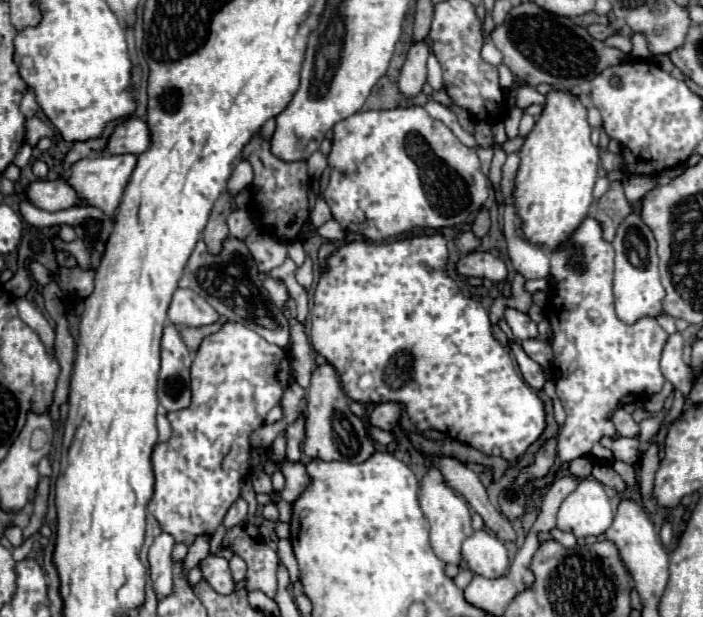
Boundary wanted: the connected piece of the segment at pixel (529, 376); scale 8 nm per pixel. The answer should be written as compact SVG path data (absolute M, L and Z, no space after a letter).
M514 343L514 345L512 345L512 353L514 353L514 357L516 357L516 363L518 363L518 367L520 367L520 373L522 373L524 381L526 381L532 389L542 391L546 379L544 379L544 375L542 375L540 365L534 363L534 361L522 351L520 343Z

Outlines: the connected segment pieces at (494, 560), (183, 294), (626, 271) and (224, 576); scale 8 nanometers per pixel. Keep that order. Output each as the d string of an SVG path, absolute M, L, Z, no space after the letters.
M484 529L474 531L474 535L464 541L462 555L476 575L488 579L502 577L508 569L508 553L504 543Z
M178 289L172 297L172 303L168 309L168 319L176 325L200 327L200 325L210 325L210 323L218 321L218 313L196 291Z
M632 211L616 229L616 237L612 241L616 259L614 259L614 301L616 313L624 323L634 323L644 315L660 315L662 313L662 299L664 287L658 277L658 255L656 255L656 241L648 225L640 219L640 213Z
M208 553L208 557L198 563L198 567L202 571L202 579L208 581L208 585L212 589L216 589L216 593L220 593L220 595L234 593L236 581L232 579L232 571L228 567L228 559Z

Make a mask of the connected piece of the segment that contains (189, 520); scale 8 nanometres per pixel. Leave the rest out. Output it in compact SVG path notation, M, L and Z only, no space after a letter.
M222 323L222 327L204 337L190 375L192 399L188 409L168 413L172 425L172 437L166 443L156 443L152 449L152 471L154 471L154 495L148 503L148 511L158 521L160 529L174 537L176 543L192 545L200 535L214 535L218 525L222 525L226 511L240 497L240 485L250 473L250 433L264 425L266 413L280 405L284 389L290 385L292 369L288 351L270 345L252 329L240 323Z

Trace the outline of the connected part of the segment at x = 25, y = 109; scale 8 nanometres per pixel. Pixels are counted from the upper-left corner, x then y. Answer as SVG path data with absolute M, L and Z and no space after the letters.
M28 91L28 93L24 95L24 99L22 99L22 103L20 103L20 109L22 109L22 113L26 113L26 117L28 117L28 119L36 115L38 103L36 103L36 99L34 99L34 93L32 93L32 91Z

